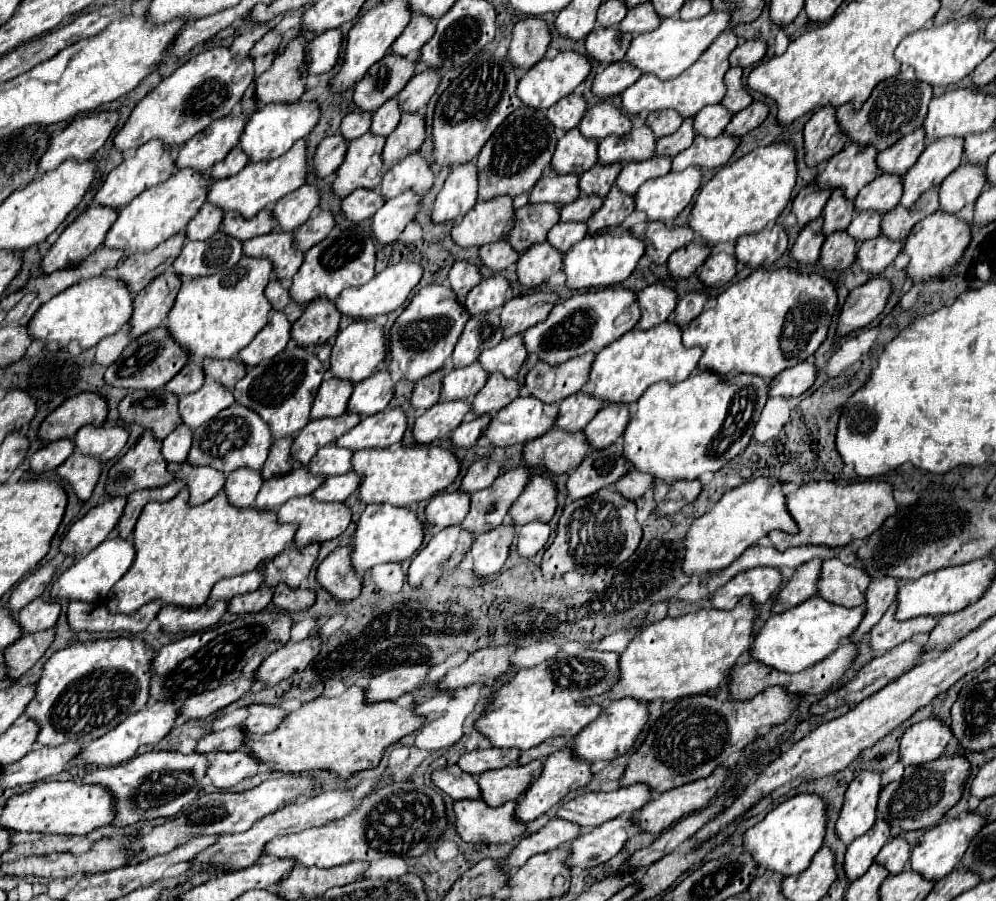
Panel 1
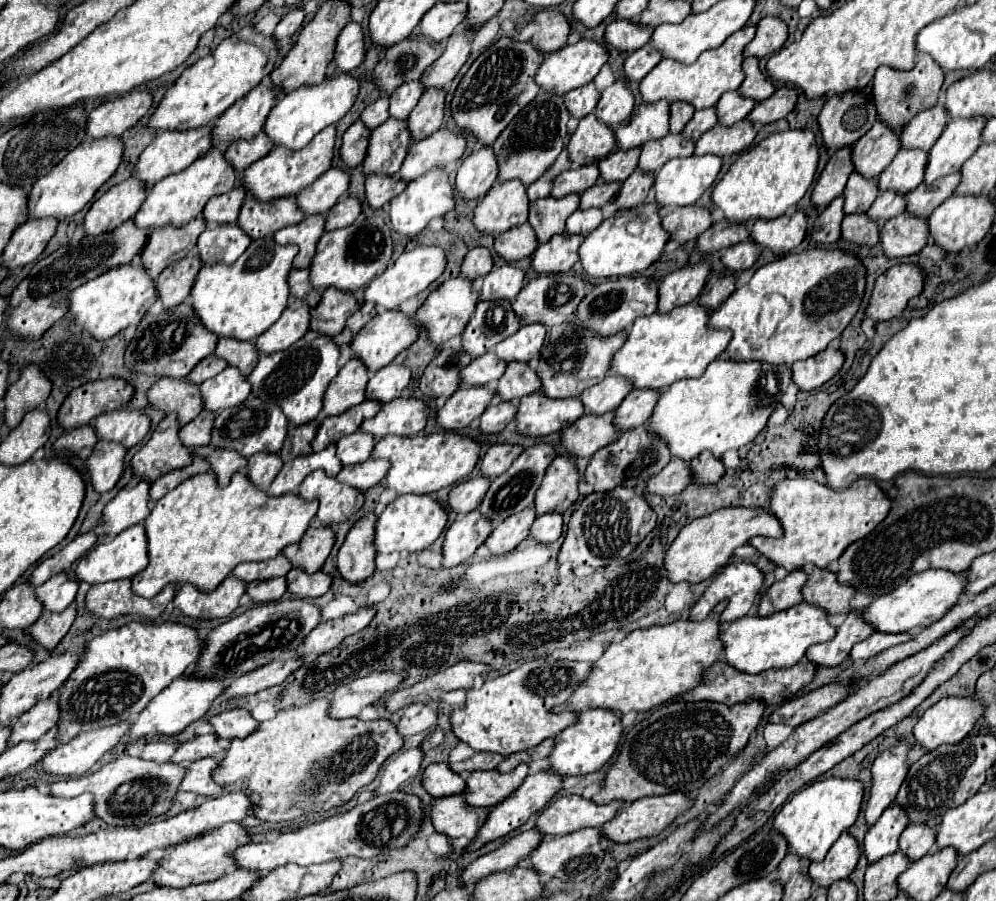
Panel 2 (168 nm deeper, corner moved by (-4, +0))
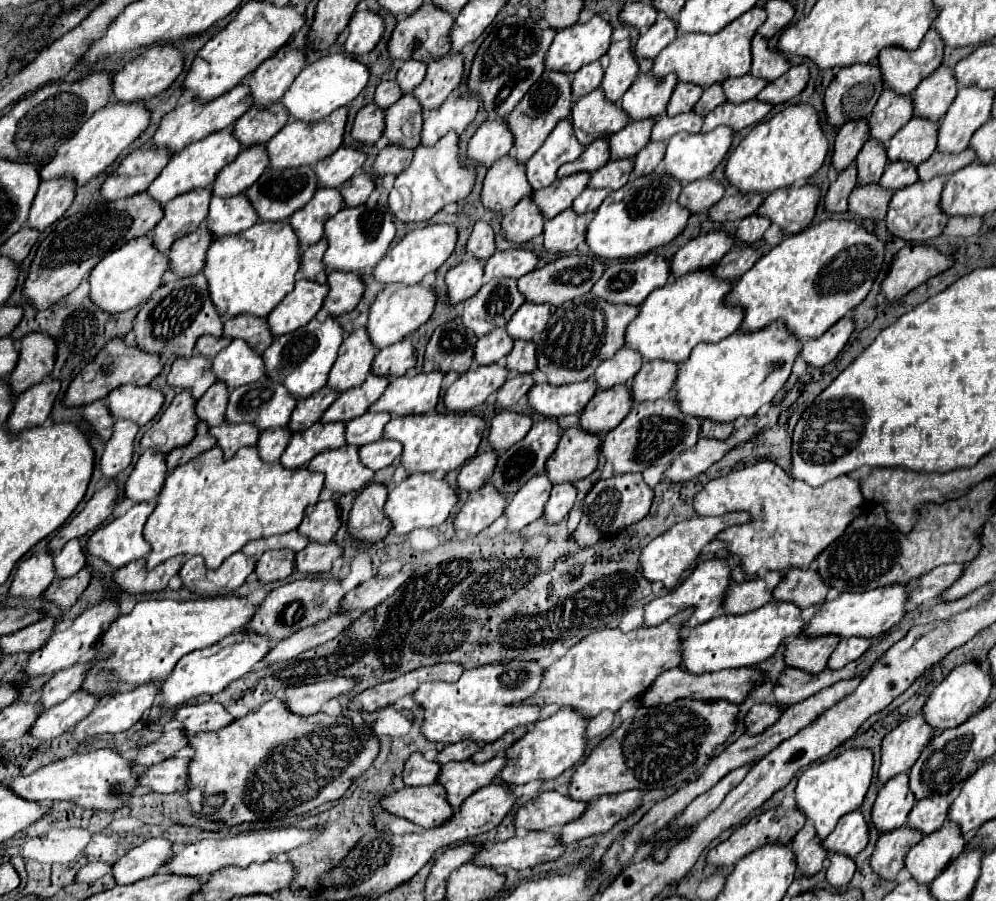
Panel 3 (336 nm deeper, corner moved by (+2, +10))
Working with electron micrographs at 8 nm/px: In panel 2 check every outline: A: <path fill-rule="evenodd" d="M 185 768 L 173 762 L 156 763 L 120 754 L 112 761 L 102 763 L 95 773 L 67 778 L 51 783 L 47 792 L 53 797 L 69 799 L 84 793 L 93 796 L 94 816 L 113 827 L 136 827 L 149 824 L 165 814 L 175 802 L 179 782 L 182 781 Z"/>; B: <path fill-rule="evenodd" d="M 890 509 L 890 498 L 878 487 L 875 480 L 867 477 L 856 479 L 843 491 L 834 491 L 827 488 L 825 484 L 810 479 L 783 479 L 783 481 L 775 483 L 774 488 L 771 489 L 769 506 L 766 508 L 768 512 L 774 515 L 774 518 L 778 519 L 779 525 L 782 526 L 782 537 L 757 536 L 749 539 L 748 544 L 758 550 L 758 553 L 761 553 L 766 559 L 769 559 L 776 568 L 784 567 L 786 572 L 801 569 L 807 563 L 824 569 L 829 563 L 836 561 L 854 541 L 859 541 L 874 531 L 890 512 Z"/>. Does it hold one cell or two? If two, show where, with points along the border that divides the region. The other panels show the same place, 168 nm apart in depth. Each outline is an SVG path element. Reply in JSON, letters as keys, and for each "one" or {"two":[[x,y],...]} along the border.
{"A":"one","B":"one"}

